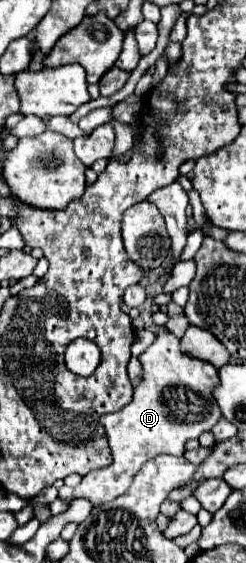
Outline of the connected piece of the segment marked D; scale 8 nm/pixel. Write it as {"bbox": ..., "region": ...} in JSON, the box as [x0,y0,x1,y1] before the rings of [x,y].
{"bbox":[62,332,222,506],"region":[[[172,332],[156,334],[154,342],[140,354],[138,360],[142,364],[142,378],[134,386],[132,402],[114,414],[104,414],[100,420],[106,428],[114,456],[112,466],[86,474],[76,488],[62,486],[62,502],[70,504],[76,498],[86,498],[98,506],[122,496],[146,460],[152,460],[158,454],[182,456],[188,440],[198,438],[222,418],[212,396],[212,390],[218,384],[216,368],[204,360],[186,356],[180,350],[180,340]]]}

